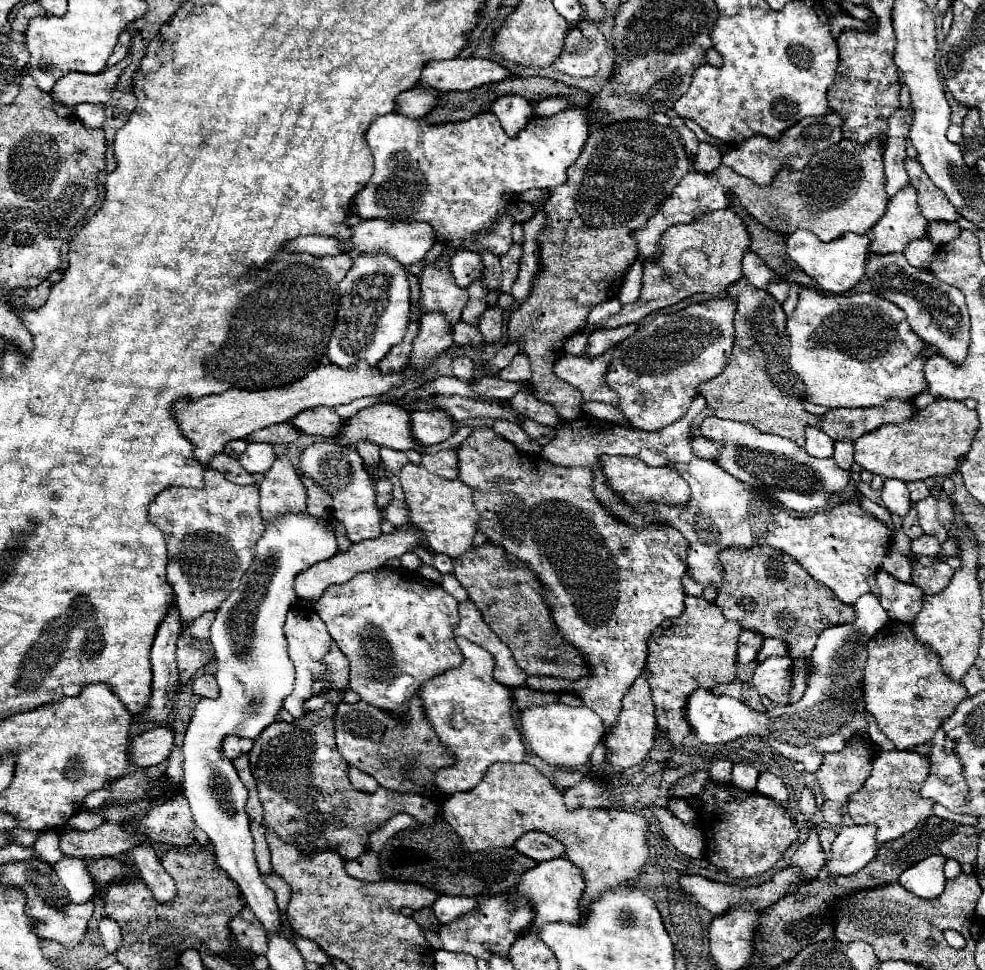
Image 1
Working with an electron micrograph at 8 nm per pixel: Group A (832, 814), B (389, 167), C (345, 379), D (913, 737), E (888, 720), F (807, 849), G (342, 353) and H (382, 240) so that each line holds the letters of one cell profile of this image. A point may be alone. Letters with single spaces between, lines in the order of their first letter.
A
B
C
D E
F
G
H

